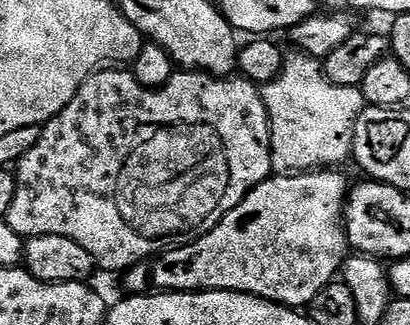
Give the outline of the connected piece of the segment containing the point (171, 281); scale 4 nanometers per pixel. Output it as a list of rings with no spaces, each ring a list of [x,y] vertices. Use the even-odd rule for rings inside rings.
[[[322,168],[296,174],[277,174],[265,179],[211,232],[164,251],[161,260],[138,262],[124,271],[125,286],[130,295],[148,294],[151,287],[157,292],[200,292],[203,290],[230,290],[240,294],[254,294],[290,308],[308,307],[315,296],[342,273],[350,253],[349,238],[345,235],[345,199],[351,182],[337,168]]]

